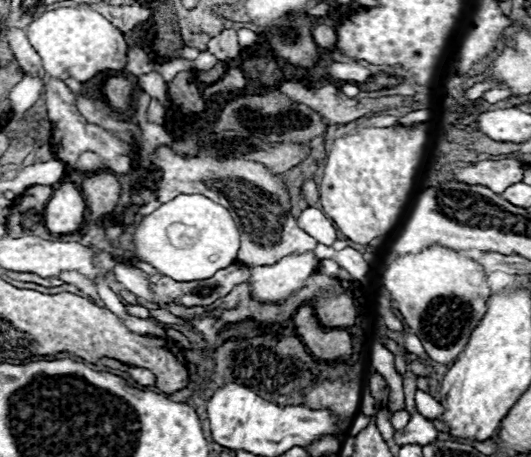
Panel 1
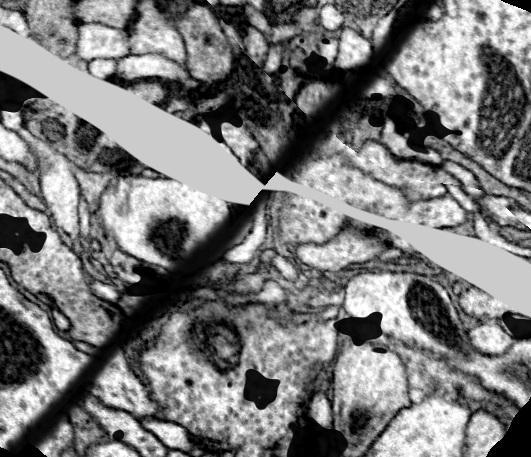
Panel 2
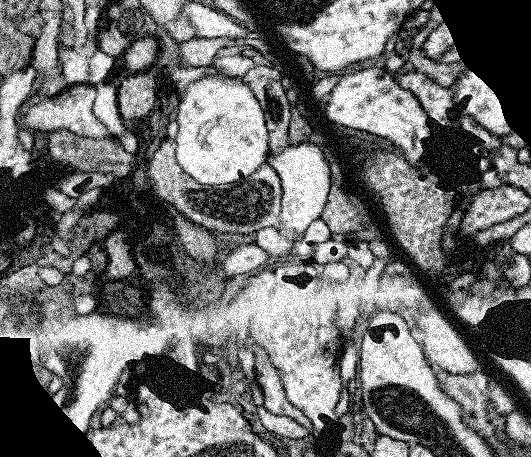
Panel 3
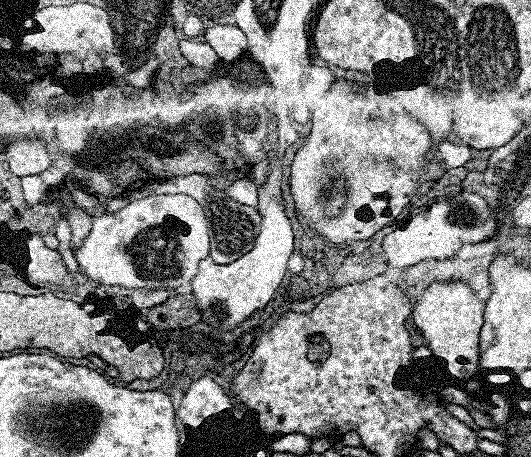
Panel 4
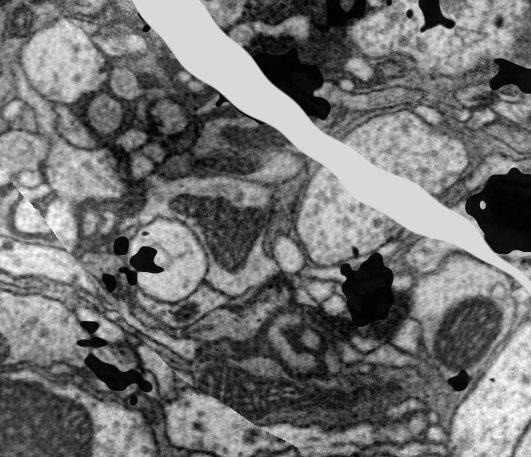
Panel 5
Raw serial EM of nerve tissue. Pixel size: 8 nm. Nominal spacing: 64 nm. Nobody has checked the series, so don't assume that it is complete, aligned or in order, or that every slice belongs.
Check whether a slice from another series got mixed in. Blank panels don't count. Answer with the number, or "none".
none

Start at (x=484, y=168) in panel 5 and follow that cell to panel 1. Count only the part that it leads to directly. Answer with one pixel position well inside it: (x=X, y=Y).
(x=496, y=175)

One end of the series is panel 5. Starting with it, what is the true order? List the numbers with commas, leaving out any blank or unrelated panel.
5, 1, 3, 2, 4

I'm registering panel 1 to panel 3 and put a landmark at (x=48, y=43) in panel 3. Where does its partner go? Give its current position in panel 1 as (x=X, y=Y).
(x=3, y=148)

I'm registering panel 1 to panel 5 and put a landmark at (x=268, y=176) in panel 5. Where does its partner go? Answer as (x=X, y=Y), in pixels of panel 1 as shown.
(x=287, y=158)

